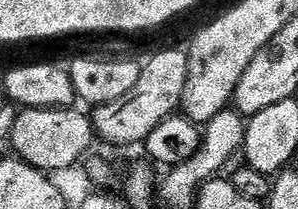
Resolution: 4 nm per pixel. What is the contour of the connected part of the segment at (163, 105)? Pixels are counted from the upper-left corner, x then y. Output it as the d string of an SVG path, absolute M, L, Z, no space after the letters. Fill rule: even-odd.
M166 48L163 52L156 53L150 61L145 61L142 64L142 73L136 81L136 86L132 86L132 90L128 90L128 94L124 94L124 98L116 98L116 102L100 104L93 109L92 119L97 139L99 141L107 140L110 144L141 145L146 141L148 134L152 134L152 130L156 130L156 126L160 126L160 122L164 122L181 109L182 99L184 98L184 86L188 82L189 61L189 55L183 49L181 52L178 48Z

